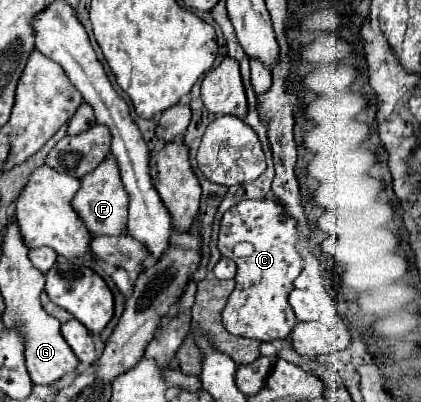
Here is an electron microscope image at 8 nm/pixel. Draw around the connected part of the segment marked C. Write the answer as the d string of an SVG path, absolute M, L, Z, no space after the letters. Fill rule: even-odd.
M273 198L243 200L223 216L217 248L237 264L235 290L223 310L223 324L231 334L255 338L259 342L283 340L289 336L297 320L287 298L293 290L293 280L303 268L295 244L297 222L289 218Z

